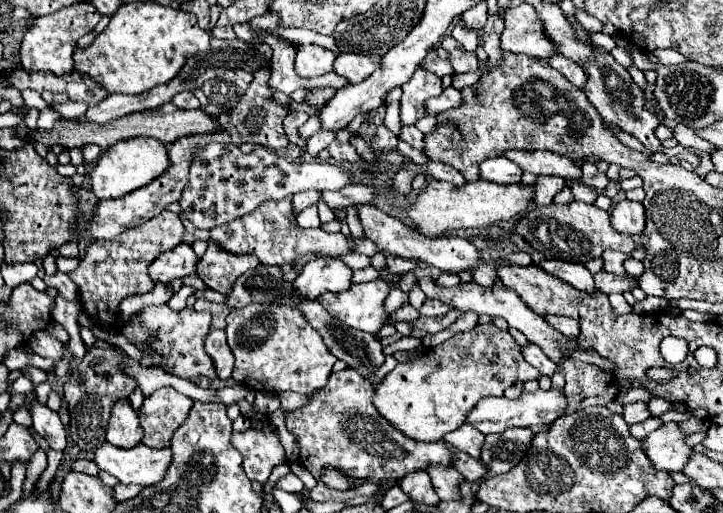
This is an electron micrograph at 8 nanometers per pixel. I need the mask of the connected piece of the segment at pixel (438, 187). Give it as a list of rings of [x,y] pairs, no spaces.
[[[429,179],[427,187],[417,195],[417,201],[407,209],[409,219],[425,237],[439,237],[445,229],[483,229],[495,223],[521,217],[533,203],[535,187],[531,185],[497,185],[489,181],[473,181],[461,187],[453,183]]]

